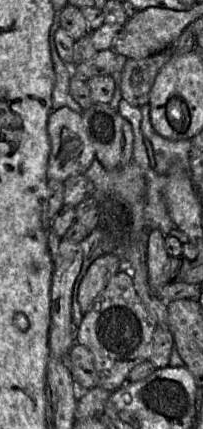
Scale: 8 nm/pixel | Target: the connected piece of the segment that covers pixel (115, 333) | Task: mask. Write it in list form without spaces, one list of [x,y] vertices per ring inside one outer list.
[[[119,270],[109,280],[94,307],[85,313],[76,332],[76,342],[86,346],[93,354],[99,387],[114,391],[129,382],[130,371],[139,363],[148,360],[156,327],[156,321],[150,316],[135,290],[131,272]]]

